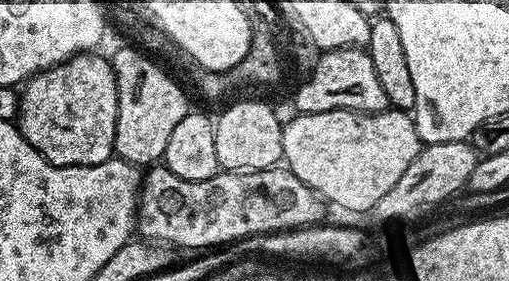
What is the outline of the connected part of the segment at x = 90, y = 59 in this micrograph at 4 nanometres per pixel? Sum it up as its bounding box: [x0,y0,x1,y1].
[18,53,118,167]

